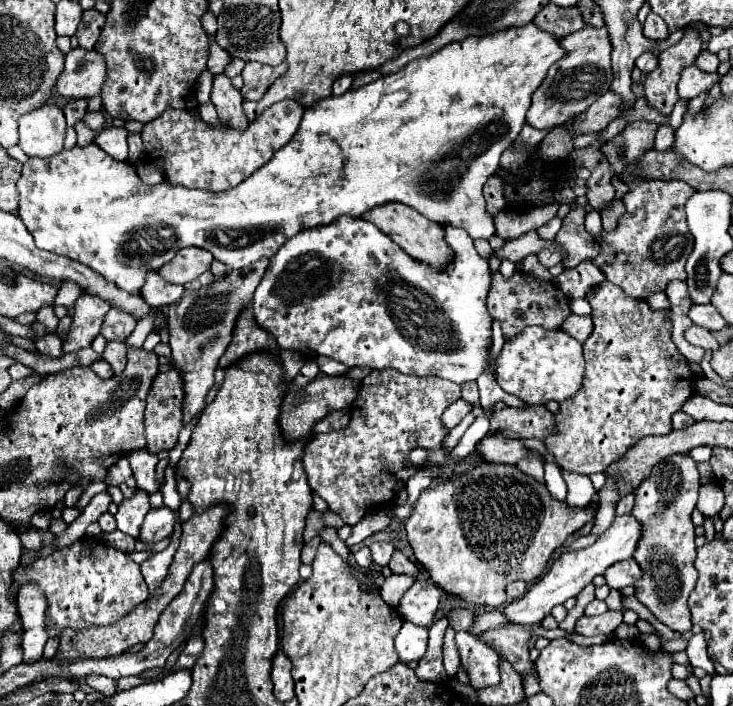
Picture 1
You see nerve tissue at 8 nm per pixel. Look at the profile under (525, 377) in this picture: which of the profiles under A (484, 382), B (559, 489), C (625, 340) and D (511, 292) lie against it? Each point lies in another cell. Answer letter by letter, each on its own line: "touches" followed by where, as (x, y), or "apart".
A: touches (502, 388)
B: apart
C: touches (582, 375)
D: touches (532, 326)

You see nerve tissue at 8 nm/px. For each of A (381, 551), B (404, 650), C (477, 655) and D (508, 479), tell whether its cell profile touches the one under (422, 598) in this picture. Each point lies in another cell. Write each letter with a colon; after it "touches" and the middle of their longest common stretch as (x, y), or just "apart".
A: apart
B: touches (416, 624)
C: apart
D: touches (439, 586)

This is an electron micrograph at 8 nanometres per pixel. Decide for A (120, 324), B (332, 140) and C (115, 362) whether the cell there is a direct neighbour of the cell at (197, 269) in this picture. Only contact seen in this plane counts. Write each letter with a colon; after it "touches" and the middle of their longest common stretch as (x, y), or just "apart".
A: apart
B: touches (185, 247)
C: apart

